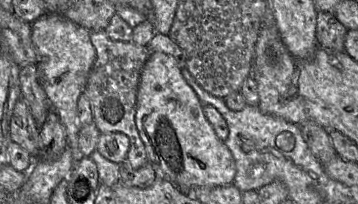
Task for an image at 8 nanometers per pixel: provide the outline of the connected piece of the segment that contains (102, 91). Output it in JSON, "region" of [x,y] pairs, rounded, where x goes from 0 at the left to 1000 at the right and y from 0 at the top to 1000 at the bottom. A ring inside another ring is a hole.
{"region":[[[254,152],[251,186],[268,250],[268,289],[232,456],[249,490],[260,598],[282,657],[338,647],[360,672],[363,716],[352,784],[369,824],[385,828],[416,794],[377,569],[391,363],[422,250],[413,230],[385,225],[372,206],[316,201],[291,152]]]}

